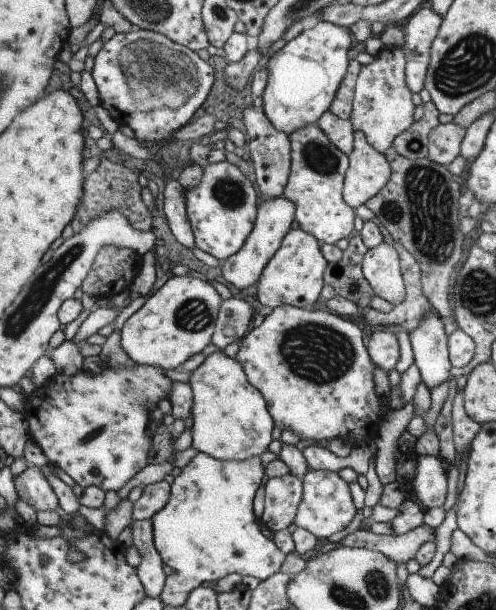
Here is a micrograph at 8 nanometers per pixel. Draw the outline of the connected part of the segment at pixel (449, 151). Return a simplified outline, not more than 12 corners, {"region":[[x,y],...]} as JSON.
{"region":[[454,122],[429,133],[428,157],[449,166],[461,155],[466,129]]}

